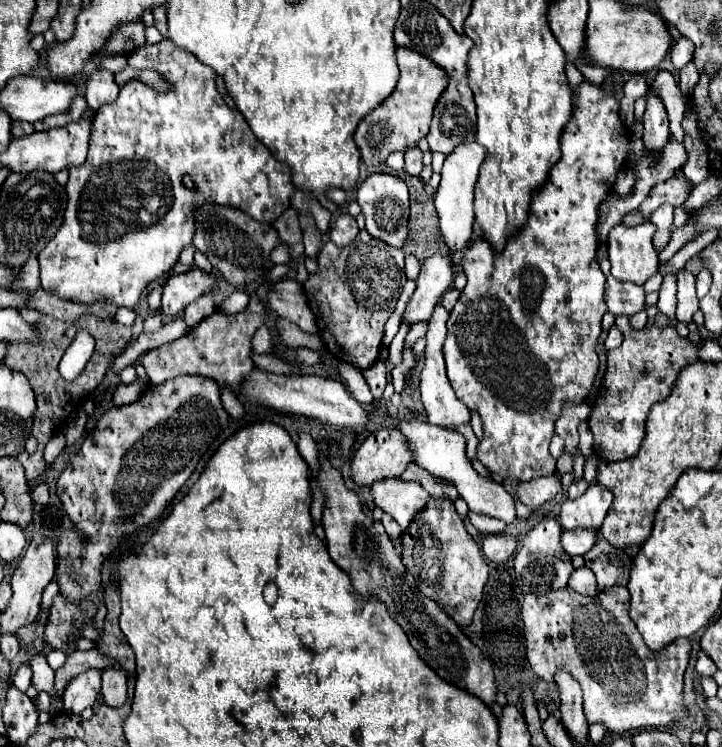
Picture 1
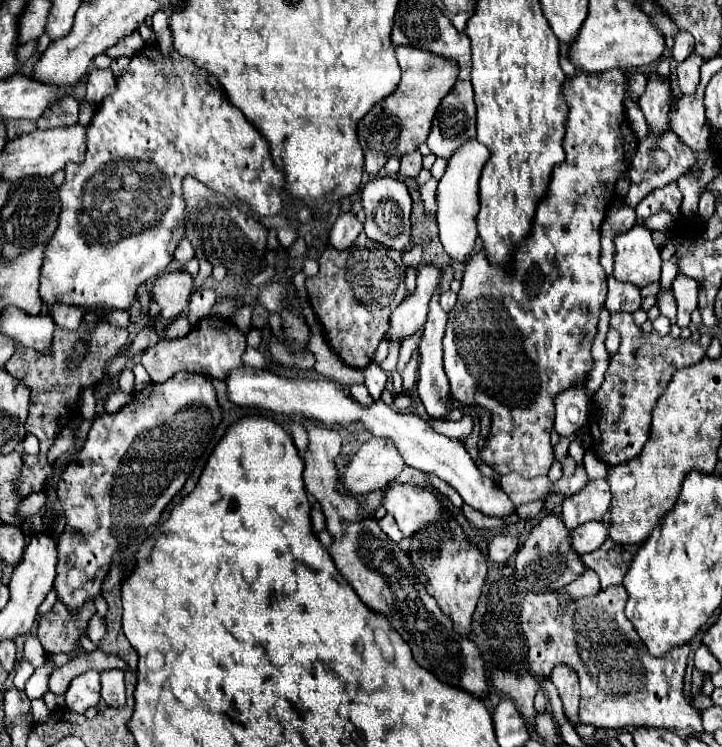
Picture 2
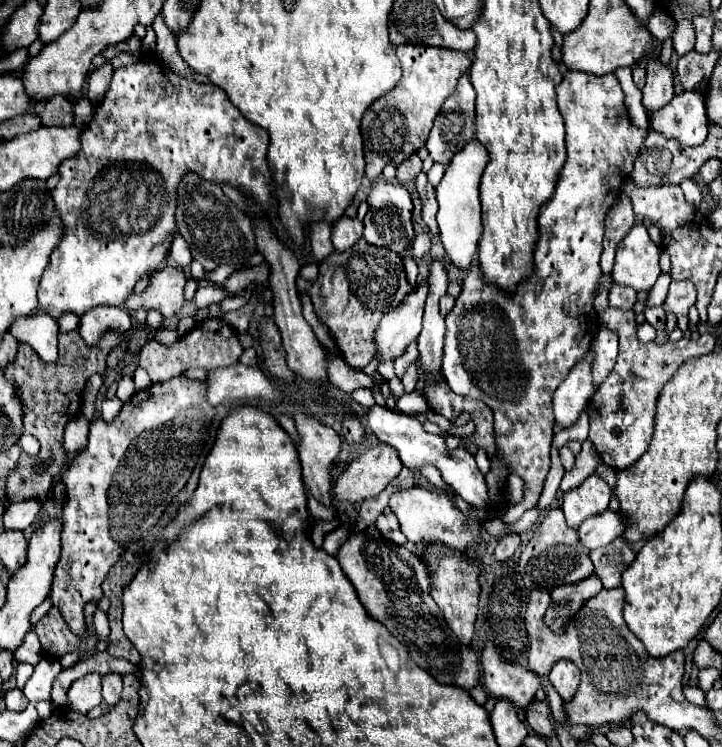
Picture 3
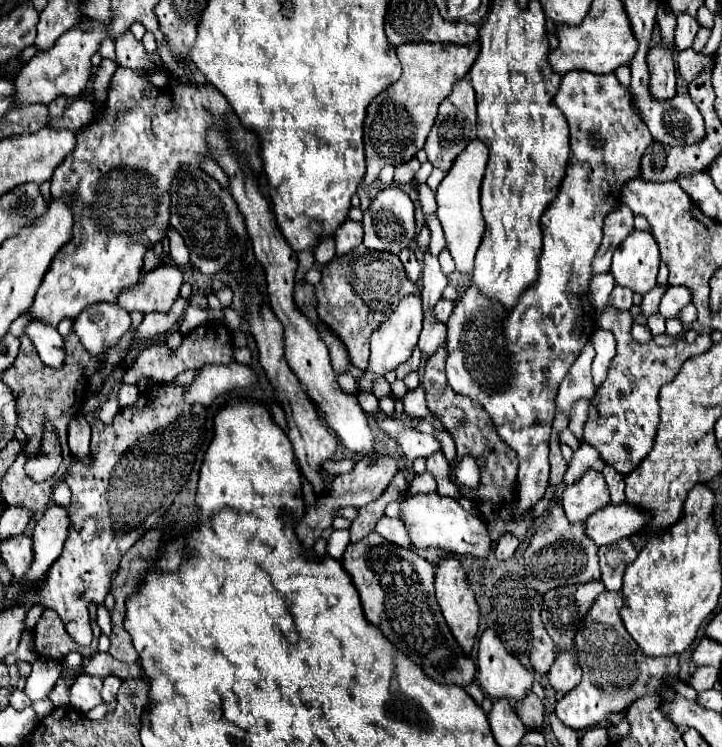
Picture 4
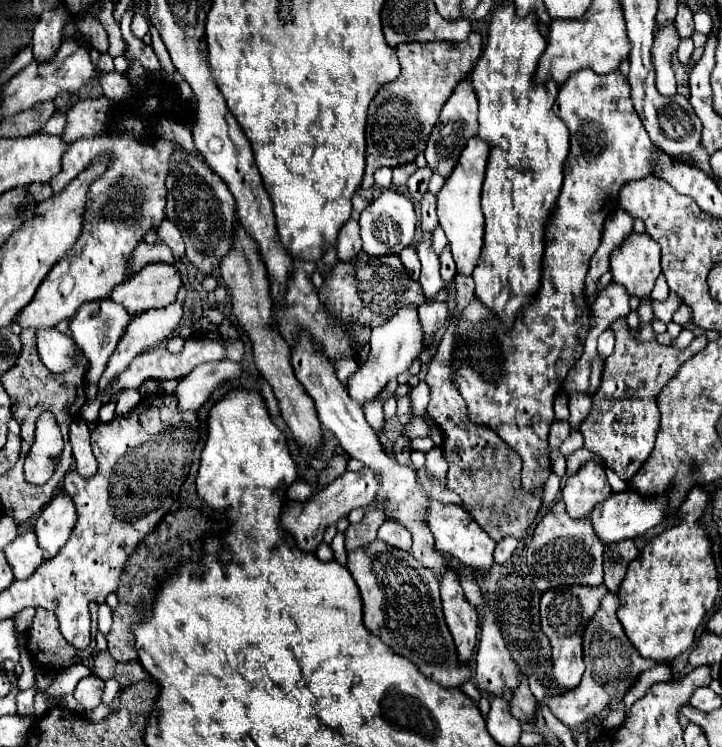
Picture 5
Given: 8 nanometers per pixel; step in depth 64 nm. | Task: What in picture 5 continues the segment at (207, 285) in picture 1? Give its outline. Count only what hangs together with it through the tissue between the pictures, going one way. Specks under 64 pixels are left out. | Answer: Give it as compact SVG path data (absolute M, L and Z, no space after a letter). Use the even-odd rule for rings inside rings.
M166 262L146 264L124 284L114 286L110 298L126 308L128 314L140 314L150 308L164 308L176 302L182 286L180 272Z

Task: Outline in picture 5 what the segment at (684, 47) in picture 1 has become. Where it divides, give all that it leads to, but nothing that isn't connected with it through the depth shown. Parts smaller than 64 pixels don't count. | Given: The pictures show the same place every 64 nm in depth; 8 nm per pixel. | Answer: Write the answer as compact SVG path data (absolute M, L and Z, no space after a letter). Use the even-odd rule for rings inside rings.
M678 4L678 14L676 14L676 28L682 38L692 36L694 32L694 20L692 20L692 10L686 4Z

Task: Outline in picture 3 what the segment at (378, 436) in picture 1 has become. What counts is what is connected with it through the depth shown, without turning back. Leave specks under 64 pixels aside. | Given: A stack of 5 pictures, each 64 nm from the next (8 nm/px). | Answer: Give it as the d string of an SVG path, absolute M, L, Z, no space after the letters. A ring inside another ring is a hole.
M380 442L378 446L370 448L366 454L358 456L356 460L350 462L348 470L338 476L332 494L334 494L334 498L340 500L340 502L350 502L350 504L364 502L364 500L368 500L368 498L378 496L378 494L398 476L400 470L402 470L402 460L400 460L398 456L394 456L392 446Z

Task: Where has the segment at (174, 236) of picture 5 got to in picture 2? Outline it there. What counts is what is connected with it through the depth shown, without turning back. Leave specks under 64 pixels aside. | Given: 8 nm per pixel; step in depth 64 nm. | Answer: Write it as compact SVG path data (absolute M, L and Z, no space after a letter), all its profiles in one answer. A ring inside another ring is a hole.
M182 238L180 240L180 244L176 246L176 250L174 250L174 260L178 260L178 264L186 264L186 262L190 262L194 258L194 252L192 252L192 244L188 244L188 240L186 238Z

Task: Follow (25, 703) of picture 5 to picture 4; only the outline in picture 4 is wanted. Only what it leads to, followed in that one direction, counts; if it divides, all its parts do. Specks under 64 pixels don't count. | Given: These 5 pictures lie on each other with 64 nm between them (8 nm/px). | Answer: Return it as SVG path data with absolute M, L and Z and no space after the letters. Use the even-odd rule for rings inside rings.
M14 690L14 692L10 692L8 702L10 702L10 706L12 706L14 710L24 710L26 706L30 706L30 704L32 704L32 702L30 702L30 698L28 698L22 690Z

